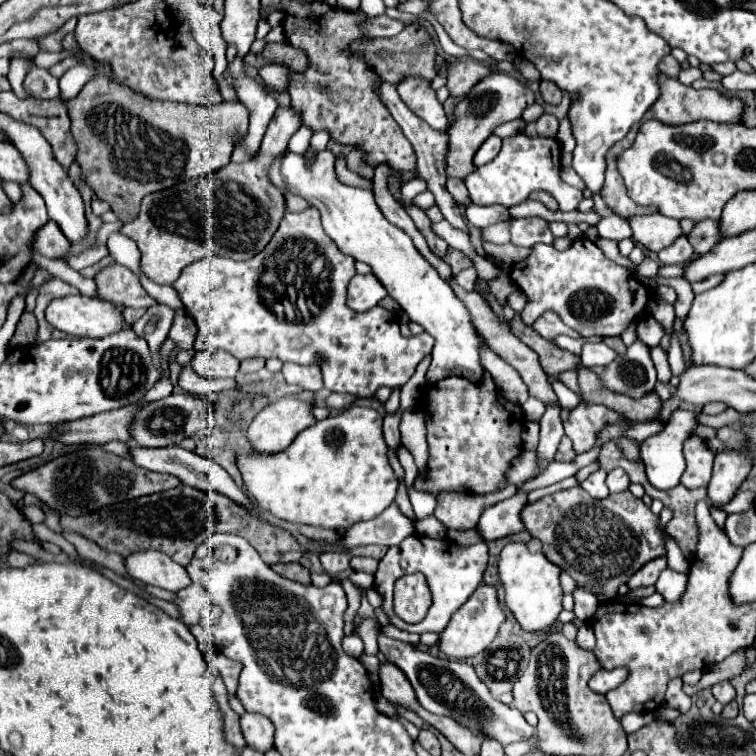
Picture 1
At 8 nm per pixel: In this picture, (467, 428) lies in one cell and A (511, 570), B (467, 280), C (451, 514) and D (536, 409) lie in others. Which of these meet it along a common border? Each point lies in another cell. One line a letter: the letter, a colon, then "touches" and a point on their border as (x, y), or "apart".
A: apart
B: apart
C: touches (471, 493)
D: touches (523, 412)

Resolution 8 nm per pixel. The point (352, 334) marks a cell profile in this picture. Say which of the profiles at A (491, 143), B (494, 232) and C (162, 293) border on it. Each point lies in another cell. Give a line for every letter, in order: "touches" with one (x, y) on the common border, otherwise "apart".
A: apart
B: apart
C: touches (178, 295)

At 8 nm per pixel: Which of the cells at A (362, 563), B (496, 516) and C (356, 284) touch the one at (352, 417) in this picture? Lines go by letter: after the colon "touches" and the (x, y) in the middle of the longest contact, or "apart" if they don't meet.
A: apart
B: apart
C: apart

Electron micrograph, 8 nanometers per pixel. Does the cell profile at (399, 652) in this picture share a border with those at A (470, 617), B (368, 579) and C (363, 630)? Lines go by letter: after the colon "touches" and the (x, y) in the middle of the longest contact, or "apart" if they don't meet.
A: touches (455, 659)
B: apart
C: touches (377, 641)

